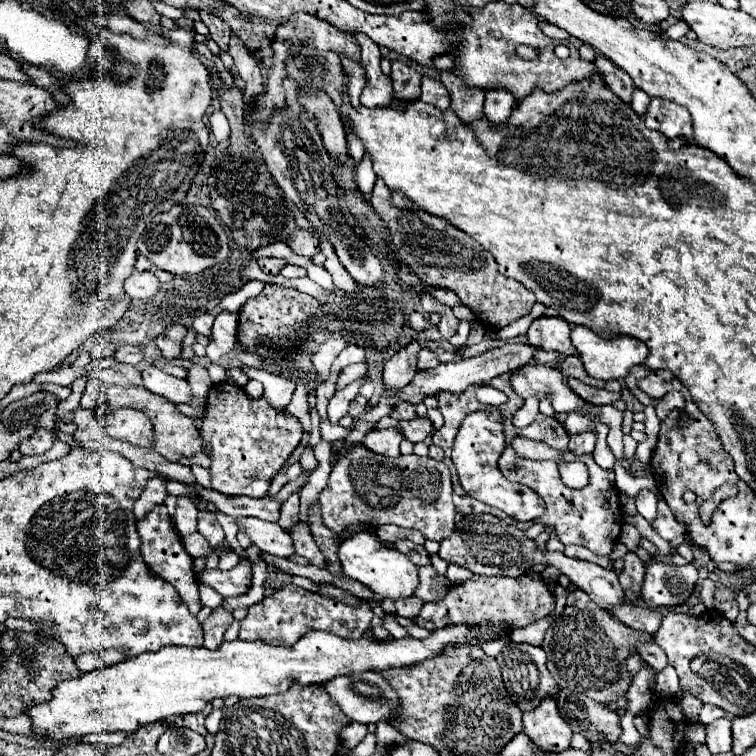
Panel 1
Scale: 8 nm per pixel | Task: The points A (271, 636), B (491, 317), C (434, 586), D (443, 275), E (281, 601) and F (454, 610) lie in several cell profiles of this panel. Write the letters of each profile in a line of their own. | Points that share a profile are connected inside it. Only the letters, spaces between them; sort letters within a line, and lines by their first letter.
A E
B D
C
F

